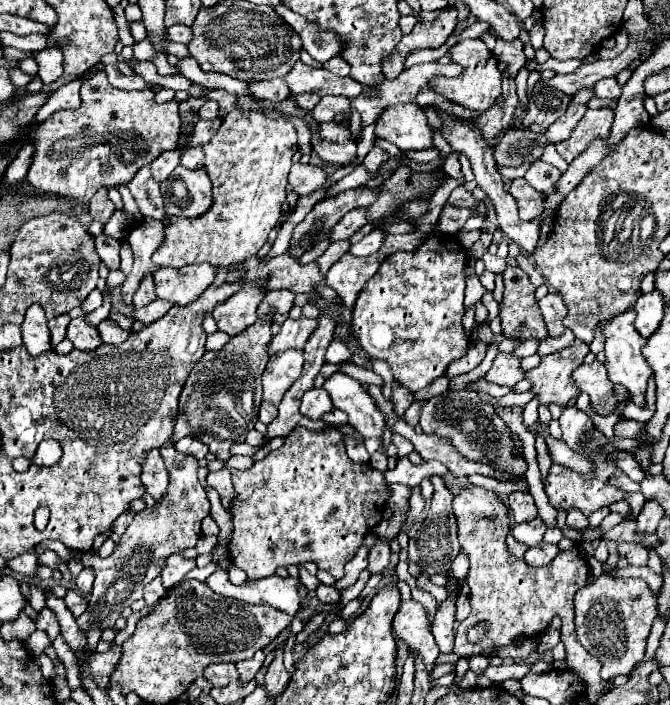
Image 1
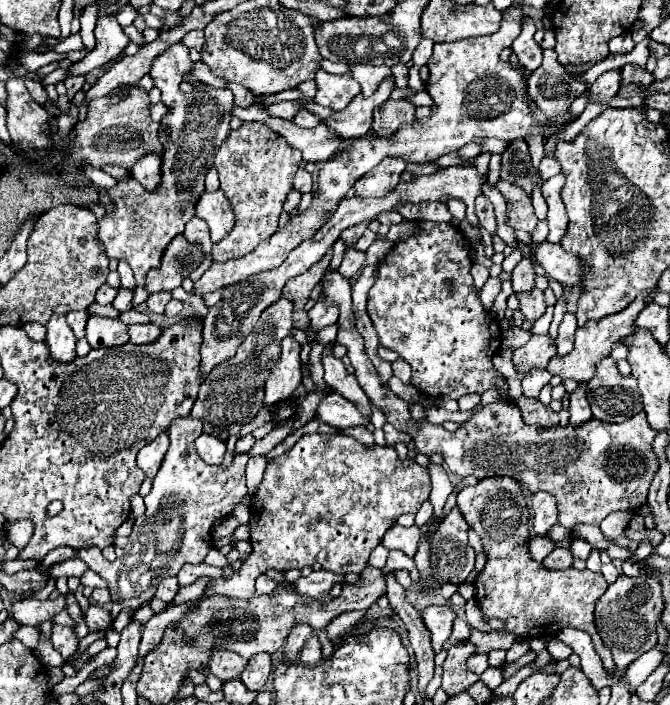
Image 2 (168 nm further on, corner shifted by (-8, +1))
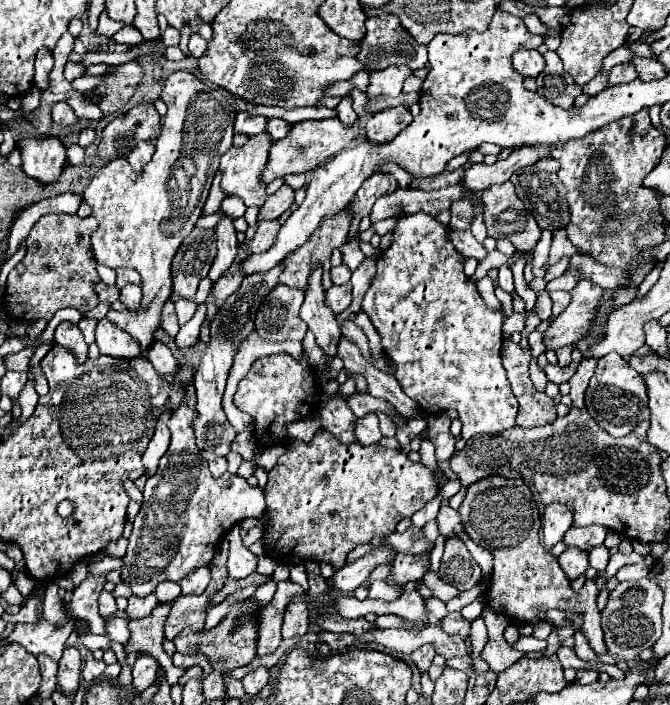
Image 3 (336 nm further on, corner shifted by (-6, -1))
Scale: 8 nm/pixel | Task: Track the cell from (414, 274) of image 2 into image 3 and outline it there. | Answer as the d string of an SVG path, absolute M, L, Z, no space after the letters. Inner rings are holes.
M426 212L402 216L394 230L390 248L378 256L376 276L364 294L362 310L370 316L382 338L384 352L394 364L396 380L418 404L422 414L436 414L450 408L458 410L464 424L464 440L476 434L498 434L516 424L518 402L510 390L510 382L500 358L504 314L500 310L490 310L476 284L466 278L464 258L448 240L448 226L440 224Z

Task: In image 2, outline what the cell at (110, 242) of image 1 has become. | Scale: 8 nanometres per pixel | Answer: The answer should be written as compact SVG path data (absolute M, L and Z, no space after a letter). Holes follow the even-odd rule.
M124 260L118 262L118 274L120 274L120 280L122 280L122 288L136 288L132 270L128 268L128 264L124 264Z

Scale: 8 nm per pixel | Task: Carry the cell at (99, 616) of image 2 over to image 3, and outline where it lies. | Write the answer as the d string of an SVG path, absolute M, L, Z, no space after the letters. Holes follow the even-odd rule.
M110 618L106 624L106 636L110 640L116 640L124 646L124 642L130 638L130 628L128 628L128 618Z

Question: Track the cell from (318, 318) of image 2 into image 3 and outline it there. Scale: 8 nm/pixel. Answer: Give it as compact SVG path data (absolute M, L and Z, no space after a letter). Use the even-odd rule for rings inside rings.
M342 284L342 286L332 286L326 290L326 304L334 310L334 314L344 312L352 302L352 284Z

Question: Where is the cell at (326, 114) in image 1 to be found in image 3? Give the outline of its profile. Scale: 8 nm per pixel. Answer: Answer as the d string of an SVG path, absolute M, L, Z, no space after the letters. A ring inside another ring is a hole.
M268 118L266 134L270 134L270 138L272 138L274 142L286 138L288 132L290 132L290 124L288 124L286 120L280 120L280 118Z

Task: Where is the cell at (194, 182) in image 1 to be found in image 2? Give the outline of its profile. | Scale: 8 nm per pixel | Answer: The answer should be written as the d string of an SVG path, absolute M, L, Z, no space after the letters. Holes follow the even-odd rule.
M206 190L204 196L200 196L200 200L196 202L196 216L206 220L206 224L210 226L212 242L222 240L234 224L234 212L222 190L216 192Z

